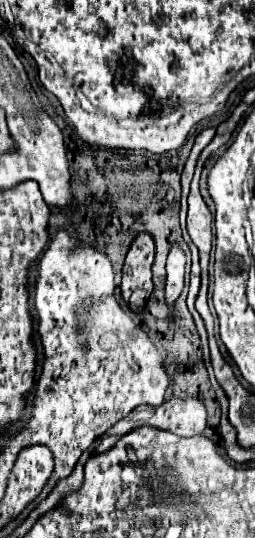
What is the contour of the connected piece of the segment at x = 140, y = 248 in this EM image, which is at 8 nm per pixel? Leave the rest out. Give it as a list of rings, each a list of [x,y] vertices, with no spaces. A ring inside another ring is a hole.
[[[142,233],[134,239],[126,263],[124,263],[124,277],[122,277],[122,299],[128,303],[134,289],[146,289],[152,293],[152,261],[154,261],[154,241],[148,233]]]

